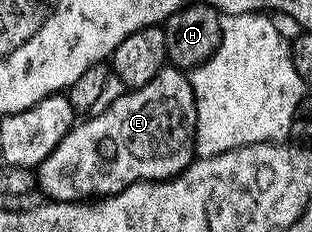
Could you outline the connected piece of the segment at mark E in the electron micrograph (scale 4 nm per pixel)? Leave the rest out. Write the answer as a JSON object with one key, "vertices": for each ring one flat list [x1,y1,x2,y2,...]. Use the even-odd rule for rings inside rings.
{"vertices":[[165,66,150,82,146,82,146,86,125,91,112,102,111,106,102,110,102,114,89,115,81,120,84,120,81,124,80,121,73,123,72,128,62,138,62,142,58,142,56,149,38,165,38,188,41,193,44,191,48,195,45,197,49,201,84,202,89,198,112,196,116,192,121,192,126,186,137,184,139,180,169,180,171,176,177,176,183,168,187,168,196,156,196,99,191,79,179,68]]}

